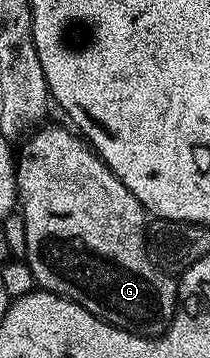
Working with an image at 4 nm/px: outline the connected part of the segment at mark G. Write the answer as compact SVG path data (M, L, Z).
M63 124L64 126L45 125L35 128L21 142L21 144L23 143L22 150L19 153L17 150L16 153L20 216L24 219L24 231L26 232L26 256L24 261L29 265L35 282L45 292L58 293L60 296L69 299L69 301L75 301L77 305L88 310L93 317L98 317L101 321L107 321L108 324L115 325L119 331L139 335L161 335L165 333L166 326L174 318L174 311L178 307L178 286L175 278L170 278L173 276L152 260L152 254L148 248L148 214L146 208L140 203L140 199L136 199L136 195L132 195L132 191L128 191L128 187L124 187L124 183L120 183L118 176L102 162L101 157L86 144L77 132L71 131L65 124Z

